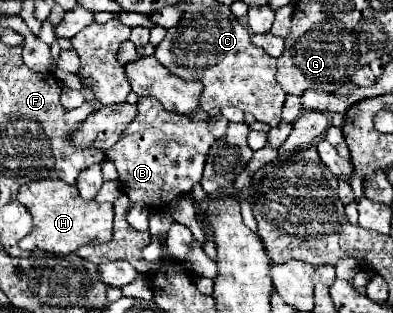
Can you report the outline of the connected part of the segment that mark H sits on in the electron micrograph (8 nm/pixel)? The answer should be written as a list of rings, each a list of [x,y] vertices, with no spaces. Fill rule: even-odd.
[[[59,179],[31,181],[21,185],[17,199],[33,215],[33,229],[23,241],[19,241],[21,249],[27,251],[41,249],[49,253],[69,255],[75,253],[81,245],[105,243],[113,237],[113,205],[97,203],[95,199],[91,201],[81,199],[75,185],[67,185]]]

